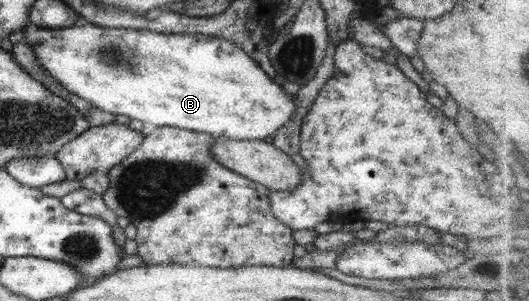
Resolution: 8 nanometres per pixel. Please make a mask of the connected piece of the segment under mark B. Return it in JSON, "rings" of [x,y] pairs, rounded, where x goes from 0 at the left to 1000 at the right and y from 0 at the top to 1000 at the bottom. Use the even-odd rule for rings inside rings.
{"rings":[[[166,73],[112,96],[57,86],[45,110],[66,199],[125,299],[197,372],[267,402],[280,429],[318,419],[389,442],[405,462],[480,472],[522,452],[560,385],[558,316],[541,309],[531,269],[510,259],[463,166],[425,123],[200,93]]]}

